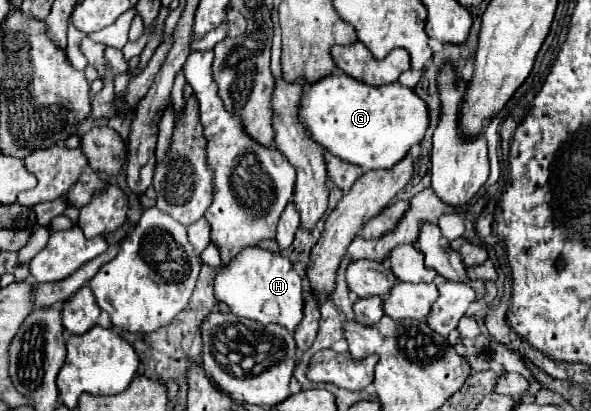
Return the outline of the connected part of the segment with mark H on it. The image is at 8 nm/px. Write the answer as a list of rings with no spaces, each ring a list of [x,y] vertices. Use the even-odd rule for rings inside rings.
[[[258,246],[242,250],[232,264],[222,266],[216,272],[214,280],[214,294],[220,302],[224,302],[234,314],[248,314],[244,318],[252,318],[260,324],[280,324],[290,334],[294,334],[296,326],[304,318],[304,290],[302,290],[302,278],[294,270],[292,262],[280,254],[272,254],[268,250],[262,250]],[[264,302],[260,310],[250,310],[252,304]]]

